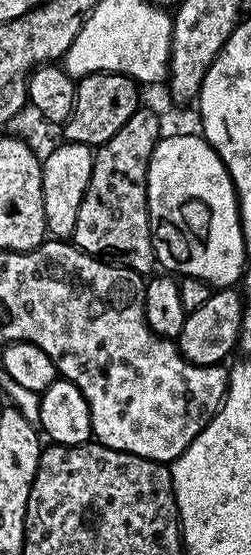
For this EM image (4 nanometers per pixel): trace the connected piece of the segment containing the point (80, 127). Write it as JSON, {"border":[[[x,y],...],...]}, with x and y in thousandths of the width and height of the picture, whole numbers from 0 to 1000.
{"border":[[[371,130],[323,139],[295,155],[295,189],[263,222],[243,225],[259,250],[287,259],[386,263],[430,256],[534,200],[558,191],[550,180],[554,153],[522,137],[486,130]]]}

